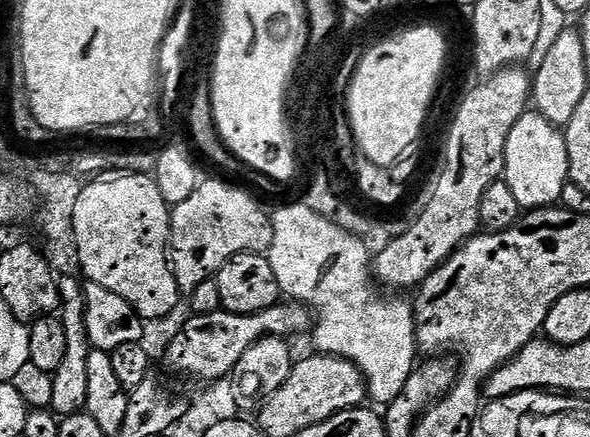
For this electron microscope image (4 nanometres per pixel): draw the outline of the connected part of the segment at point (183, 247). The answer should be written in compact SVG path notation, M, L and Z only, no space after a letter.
M221 180L198 183L187 202L172 205L169 217L171 263L182 294L196 290L200 284L216 277L218 270L235 254L268 253L273 245L273 221L253 196Z

